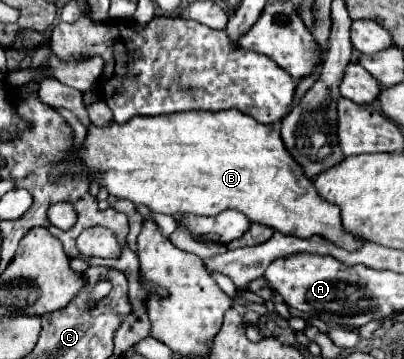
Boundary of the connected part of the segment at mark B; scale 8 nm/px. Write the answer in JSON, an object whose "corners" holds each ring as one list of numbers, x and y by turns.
{"corners":[[186,110,168,116,136,116,126,126,90,126,86,146,80,150,80,158,88,166,90,178,98,180,100,186,106,186,112,196,132,200,134,204,146,204,152,212,170,216,182,212,196,216,218,216,224,210,238,210,252,222,264,224,276,232,302,238,316,234,348,252,362,248,362,238,342,228,340,208,326,202,318,194,314,182,284,148,278,126,258,124,252,116,246,116,238,110]]}

